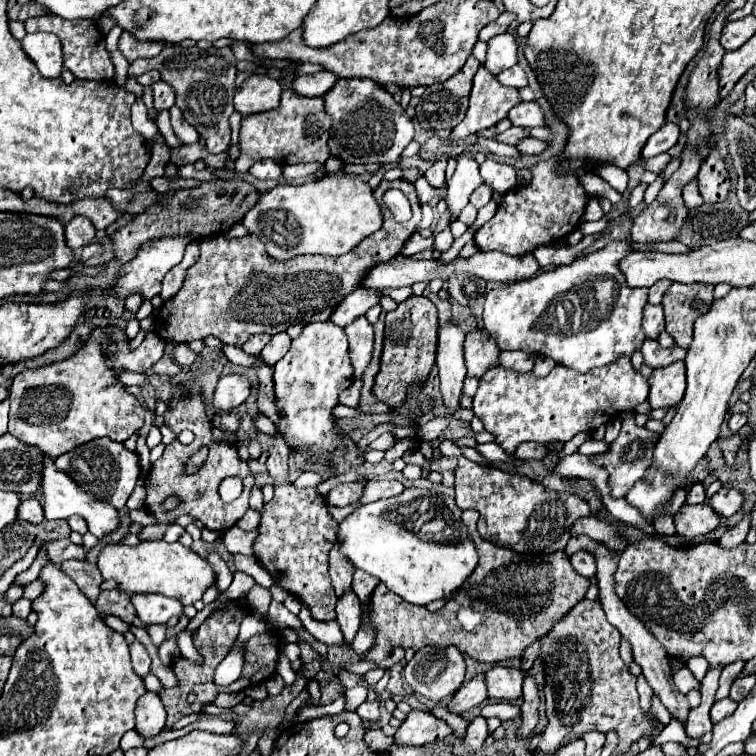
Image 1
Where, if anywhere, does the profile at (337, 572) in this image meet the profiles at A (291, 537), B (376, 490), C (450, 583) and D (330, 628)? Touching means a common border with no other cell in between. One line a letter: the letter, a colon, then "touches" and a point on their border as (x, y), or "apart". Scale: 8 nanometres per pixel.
A: touches (329, 574)
B: apart
C: touches (345, 556)
D: apart

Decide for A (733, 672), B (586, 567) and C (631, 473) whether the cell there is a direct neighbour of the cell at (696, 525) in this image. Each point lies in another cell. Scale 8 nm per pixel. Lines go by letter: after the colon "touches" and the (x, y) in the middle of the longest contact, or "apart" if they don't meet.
A: apart
B: apart
C: apart

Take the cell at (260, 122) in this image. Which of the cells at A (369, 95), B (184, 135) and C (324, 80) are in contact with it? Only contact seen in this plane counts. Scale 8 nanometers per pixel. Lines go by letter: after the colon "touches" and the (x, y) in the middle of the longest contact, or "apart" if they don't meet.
A: touches (331, 124)
B: apart
C: touches (304, 96)

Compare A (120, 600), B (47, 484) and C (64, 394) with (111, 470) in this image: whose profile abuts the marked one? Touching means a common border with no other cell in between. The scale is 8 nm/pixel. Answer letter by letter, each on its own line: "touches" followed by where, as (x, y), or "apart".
A: apart
B: touches (82, 487)
C: touches (91, 440)

